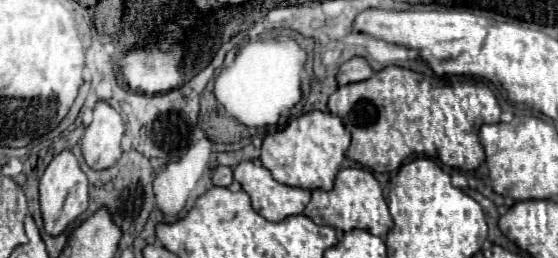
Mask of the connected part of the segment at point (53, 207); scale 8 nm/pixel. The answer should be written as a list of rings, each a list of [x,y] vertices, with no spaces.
[[[70,149],[54,155],[39,181],[39,203],[44,217],[44,229],[50,235],[60,235],[74,219],[78,219],[88,207],[88,179],[80,169]]]

